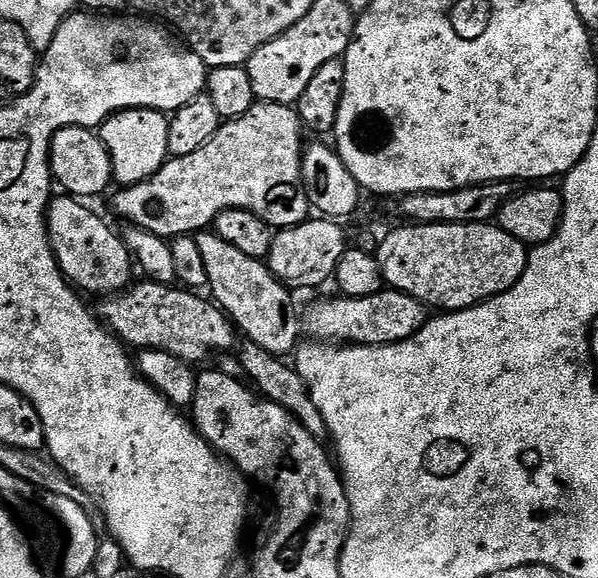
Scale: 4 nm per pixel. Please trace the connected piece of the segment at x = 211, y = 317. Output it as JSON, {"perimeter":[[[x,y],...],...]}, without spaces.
{"perimeter":[[[141,282],[101,302],[104,304],[101,305],[99,314],[108,330],[121,343],[129,348],[165,351],[183,363],[193,365],[199,365],[203,359],[211,360],[217,353],[231,352],[237,346],[238,332],[232,320],[215,302],[207,298],[199,299],[196,296],[199,294],[191,290],[177,289],[166,283]]]}

